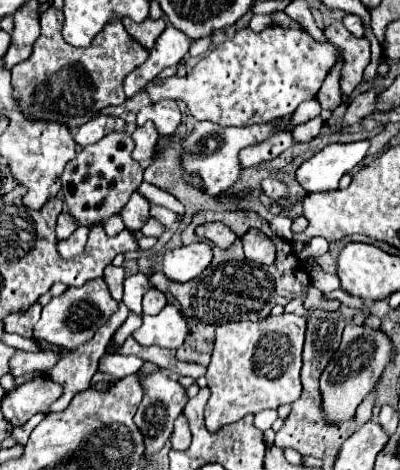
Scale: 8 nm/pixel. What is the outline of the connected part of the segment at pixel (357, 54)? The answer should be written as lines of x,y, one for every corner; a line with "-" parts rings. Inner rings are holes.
339,21
325,27
323,33
331,43
343,49
345,63
341,69
341,91
349,97
361,83
365,67
371,63
371,43
367,37
353,37

